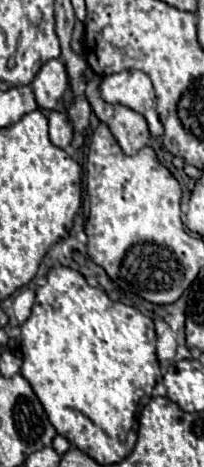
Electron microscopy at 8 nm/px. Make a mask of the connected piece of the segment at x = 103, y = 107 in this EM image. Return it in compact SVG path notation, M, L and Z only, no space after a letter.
M93 76L93 80L87 82L87 92L85 92L89 96L95 116L111 128L115 140L119 142L125 154L129 156L137 154L149 142L151 136L145 118L139 112L133 112L131 108L105 102L99 94L99 86L101 86L101 76Z

